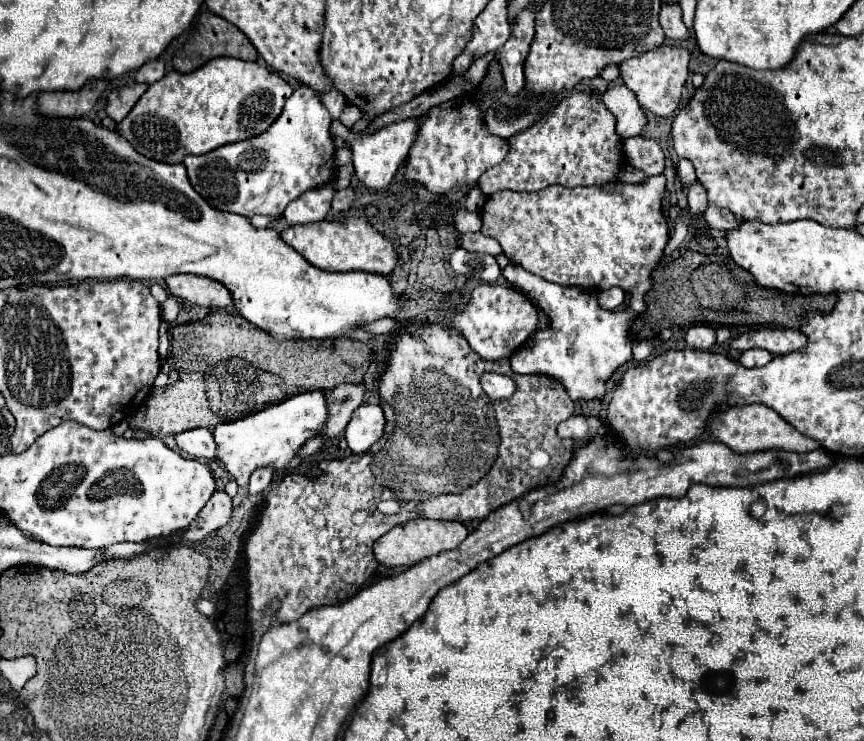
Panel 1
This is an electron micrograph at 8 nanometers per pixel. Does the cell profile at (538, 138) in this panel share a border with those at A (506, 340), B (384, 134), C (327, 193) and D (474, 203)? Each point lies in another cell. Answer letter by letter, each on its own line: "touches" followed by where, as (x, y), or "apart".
A: apart
B: apart
C: apart
D: touches (481, 190)

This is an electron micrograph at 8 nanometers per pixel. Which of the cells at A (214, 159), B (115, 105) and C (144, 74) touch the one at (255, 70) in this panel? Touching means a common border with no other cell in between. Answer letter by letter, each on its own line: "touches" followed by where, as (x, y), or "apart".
A: touches (247, 138)
B: touches (134, 105)
C: touches (157, 80)

